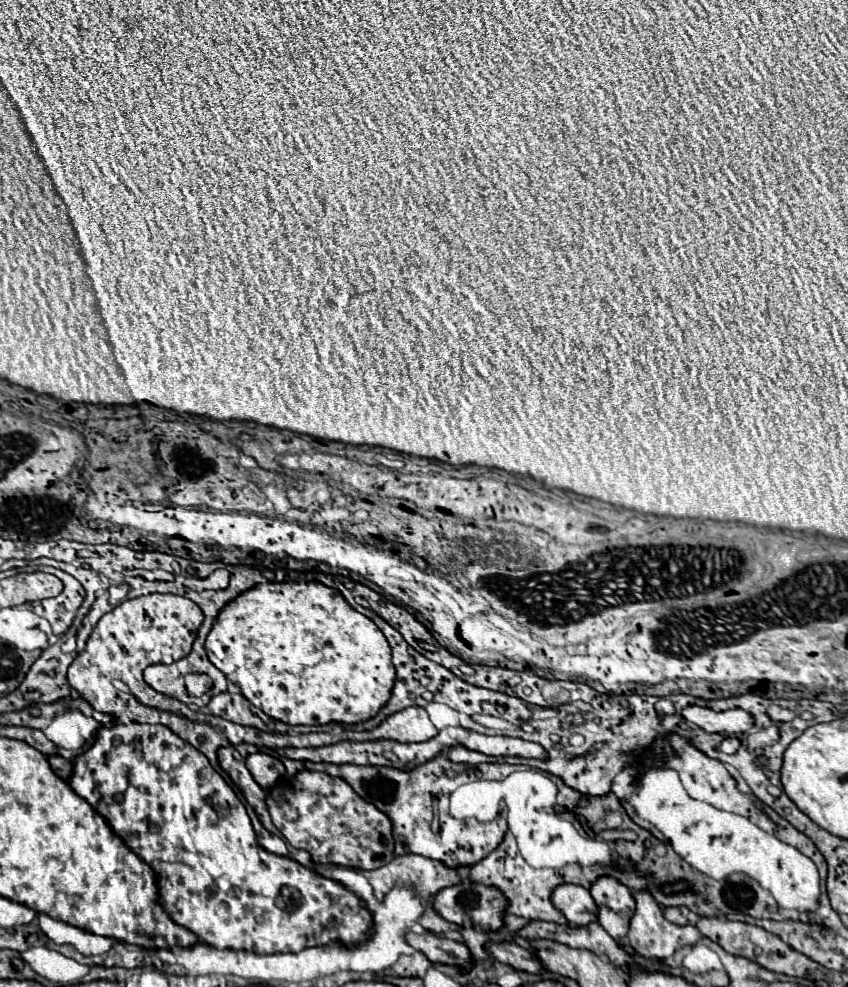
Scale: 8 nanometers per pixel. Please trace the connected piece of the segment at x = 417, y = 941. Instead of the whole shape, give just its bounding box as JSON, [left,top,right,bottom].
[406,931,470,971]

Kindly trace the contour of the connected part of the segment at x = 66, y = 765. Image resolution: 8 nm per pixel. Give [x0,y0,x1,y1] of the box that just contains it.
[46,755,72,781]

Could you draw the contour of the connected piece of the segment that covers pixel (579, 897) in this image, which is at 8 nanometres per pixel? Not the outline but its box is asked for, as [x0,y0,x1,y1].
[550,883,598,925]

